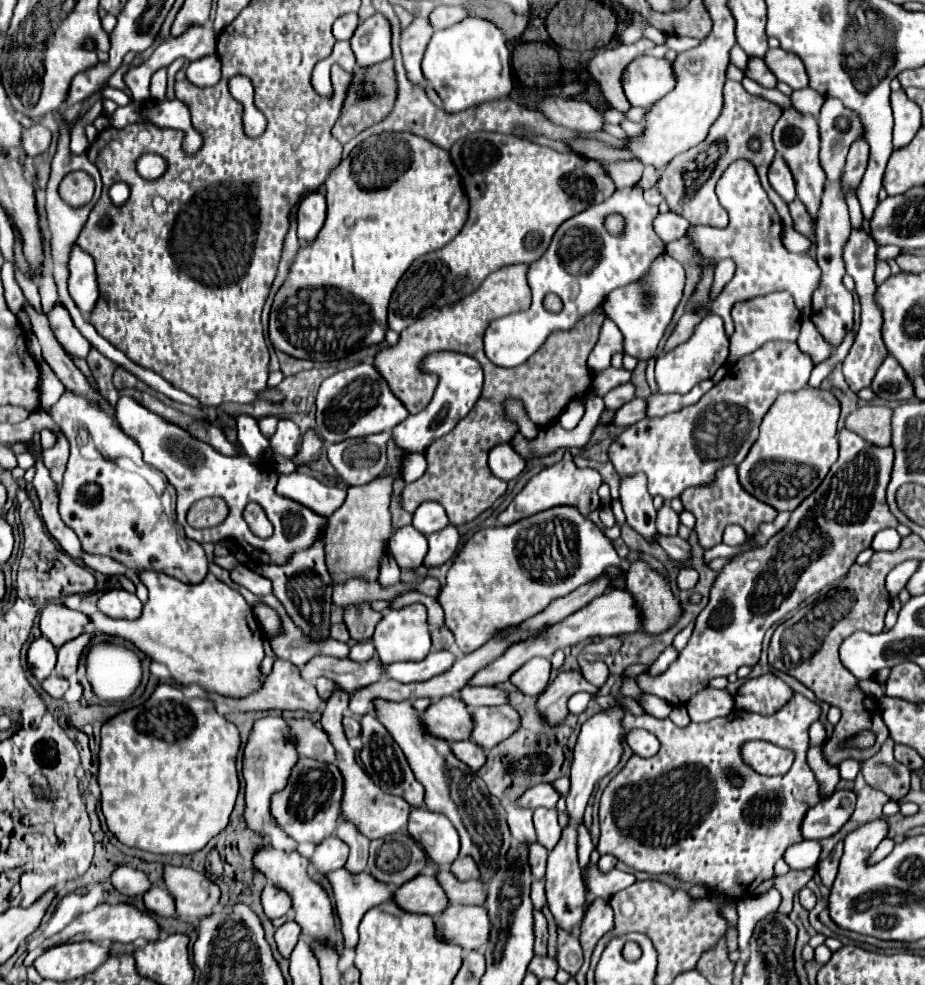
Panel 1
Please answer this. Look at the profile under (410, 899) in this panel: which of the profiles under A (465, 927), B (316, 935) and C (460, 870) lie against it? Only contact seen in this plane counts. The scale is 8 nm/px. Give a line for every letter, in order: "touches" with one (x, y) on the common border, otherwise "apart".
A: touches (442, 911)
B: apart
C: apart

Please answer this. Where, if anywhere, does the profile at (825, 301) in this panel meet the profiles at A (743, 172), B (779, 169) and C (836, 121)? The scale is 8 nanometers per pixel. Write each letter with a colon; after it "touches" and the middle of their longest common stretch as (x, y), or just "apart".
A: touches (817, 288)
B: apart
C: touches (833, 184)

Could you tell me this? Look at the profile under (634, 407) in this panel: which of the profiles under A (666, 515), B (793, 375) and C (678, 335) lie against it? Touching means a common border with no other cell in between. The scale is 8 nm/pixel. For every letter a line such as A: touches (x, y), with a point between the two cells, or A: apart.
A: apart
B: touches (635, 422)
C: apart

